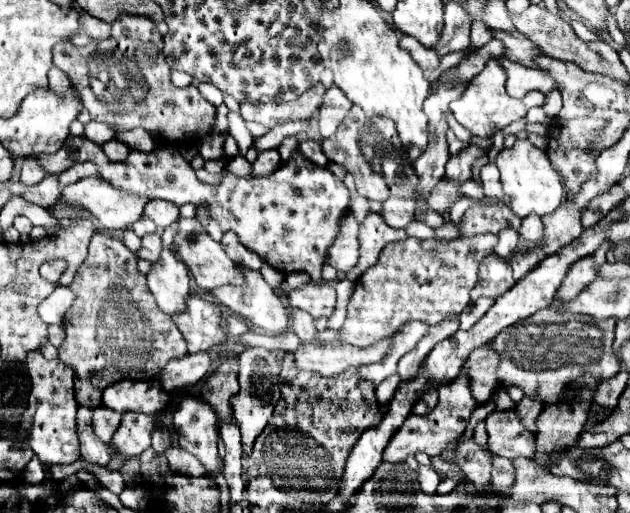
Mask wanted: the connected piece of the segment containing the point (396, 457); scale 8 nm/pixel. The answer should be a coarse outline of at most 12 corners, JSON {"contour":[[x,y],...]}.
{"contour":[[466,381],[438,385],[428,415],[408,415],[384,449],[402,463],[440,455],[476,409]]}

